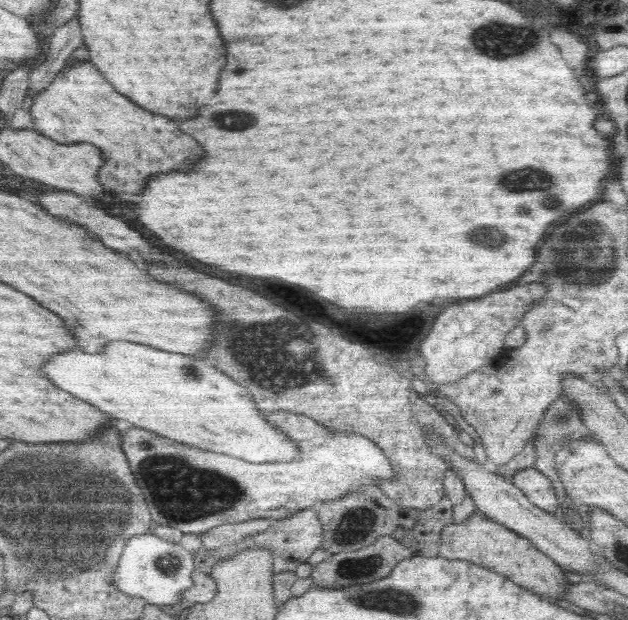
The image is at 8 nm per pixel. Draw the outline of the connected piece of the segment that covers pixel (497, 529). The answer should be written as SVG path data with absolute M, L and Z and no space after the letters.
M474 514L462 523L453 523L443 528L438 555L448 560L465 560L499 573L544 599L562 598L567 585L571 585L565 578L563 568L537 549L529 538L479 514Z

